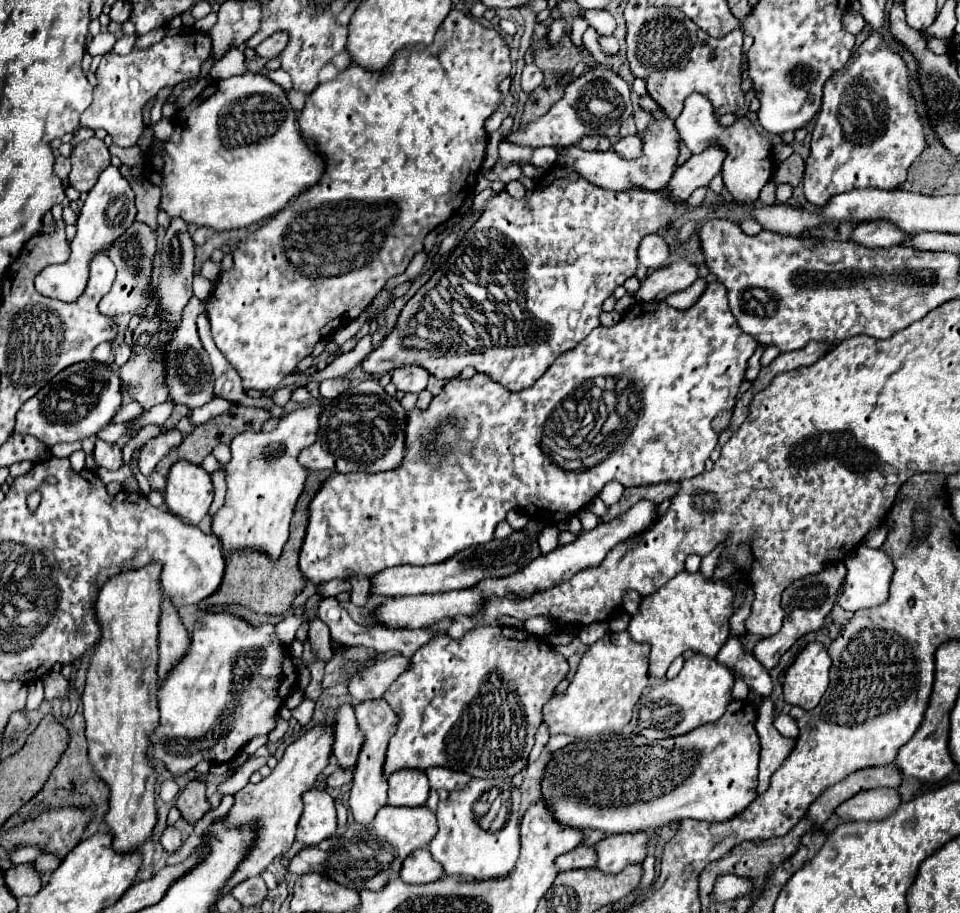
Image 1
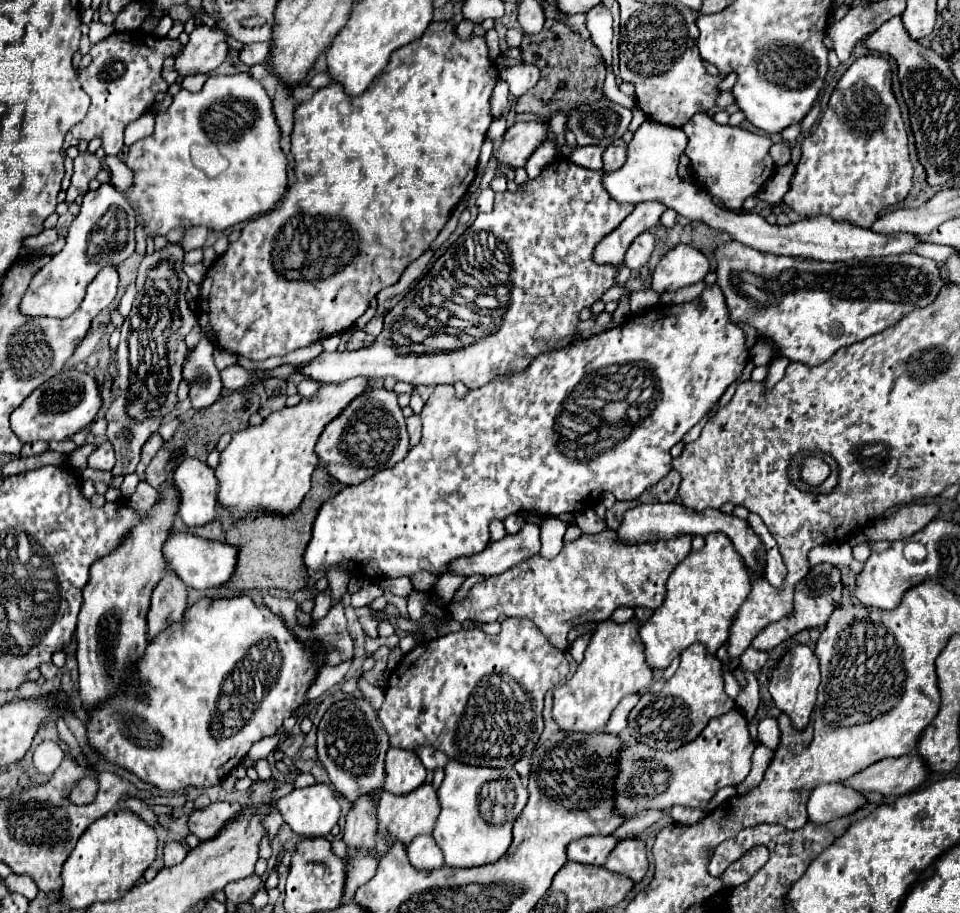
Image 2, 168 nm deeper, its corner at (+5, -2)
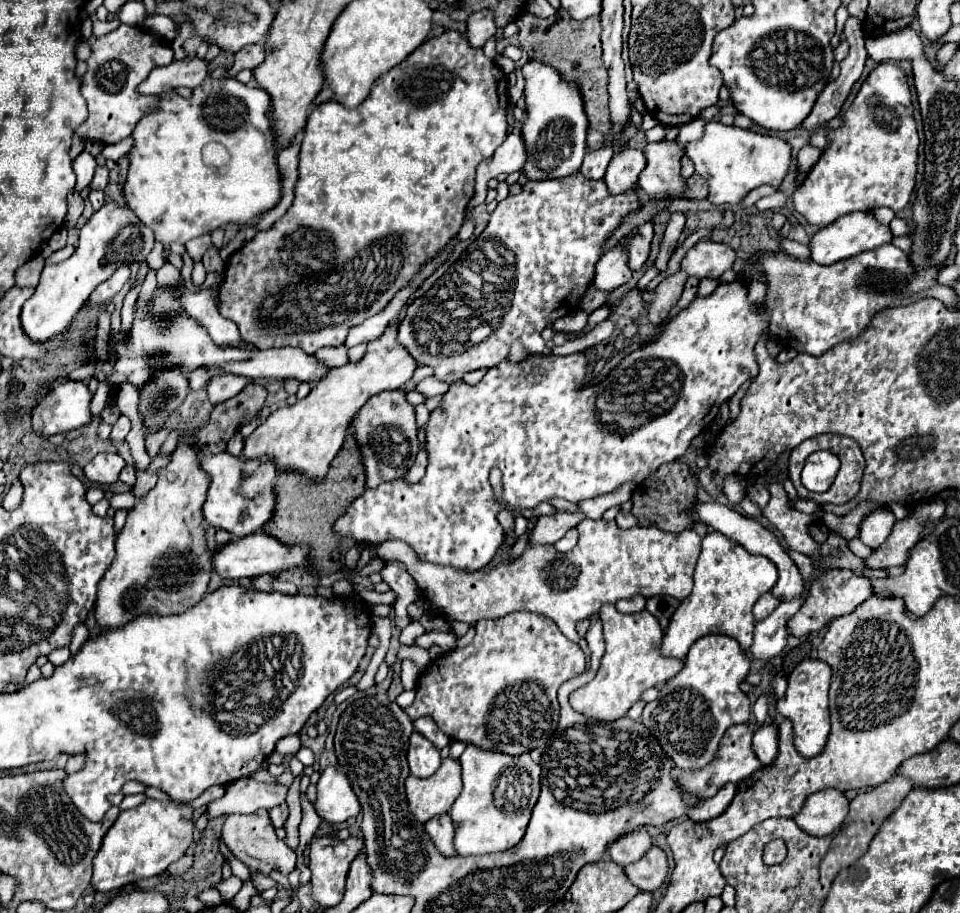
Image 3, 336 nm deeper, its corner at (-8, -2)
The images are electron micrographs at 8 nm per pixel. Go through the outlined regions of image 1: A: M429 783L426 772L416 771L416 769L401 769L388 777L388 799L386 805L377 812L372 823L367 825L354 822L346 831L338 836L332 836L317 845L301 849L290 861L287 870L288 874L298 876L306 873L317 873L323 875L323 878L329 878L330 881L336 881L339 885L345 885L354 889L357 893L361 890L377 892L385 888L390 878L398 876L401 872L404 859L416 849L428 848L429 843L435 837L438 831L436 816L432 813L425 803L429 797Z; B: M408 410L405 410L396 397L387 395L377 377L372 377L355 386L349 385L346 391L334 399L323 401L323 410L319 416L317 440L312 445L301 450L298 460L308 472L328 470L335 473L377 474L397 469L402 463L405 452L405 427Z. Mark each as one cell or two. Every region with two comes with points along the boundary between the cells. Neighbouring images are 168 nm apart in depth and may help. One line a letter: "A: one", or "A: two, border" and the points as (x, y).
A: two, border (386, 805), (405, 806), (424, 806)
B: one

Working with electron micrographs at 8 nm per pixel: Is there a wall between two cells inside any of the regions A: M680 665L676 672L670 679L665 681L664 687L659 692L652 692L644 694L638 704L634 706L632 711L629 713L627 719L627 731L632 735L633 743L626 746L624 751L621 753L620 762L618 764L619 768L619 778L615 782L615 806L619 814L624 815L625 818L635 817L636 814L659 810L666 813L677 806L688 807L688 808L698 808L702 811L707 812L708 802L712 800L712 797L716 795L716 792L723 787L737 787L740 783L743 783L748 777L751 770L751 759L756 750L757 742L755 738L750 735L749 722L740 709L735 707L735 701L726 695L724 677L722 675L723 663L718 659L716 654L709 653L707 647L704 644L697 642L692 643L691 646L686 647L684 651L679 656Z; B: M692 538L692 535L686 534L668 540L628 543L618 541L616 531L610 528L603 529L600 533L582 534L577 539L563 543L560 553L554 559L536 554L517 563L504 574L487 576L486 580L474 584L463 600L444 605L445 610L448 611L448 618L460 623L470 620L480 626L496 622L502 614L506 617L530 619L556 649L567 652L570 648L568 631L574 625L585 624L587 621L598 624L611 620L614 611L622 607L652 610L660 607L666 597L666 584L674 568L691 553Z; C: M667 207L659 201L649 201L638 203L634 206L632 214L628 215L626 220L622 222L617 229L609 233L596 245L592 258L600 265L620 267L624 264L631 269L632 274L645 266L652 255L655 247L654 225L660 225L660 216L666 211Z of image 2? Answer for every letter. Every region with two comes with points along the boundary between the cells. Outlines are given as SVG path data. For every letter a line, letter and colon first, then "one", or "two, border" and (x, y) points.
A: two, border (735, 708), (714, 717), (694, 740), (674, 750), (657, 750), (642, 742), (633, 742)
B: one
C: two, border (653, 231), (644, 230), (629, 245), (624, 253), (624, 263)

